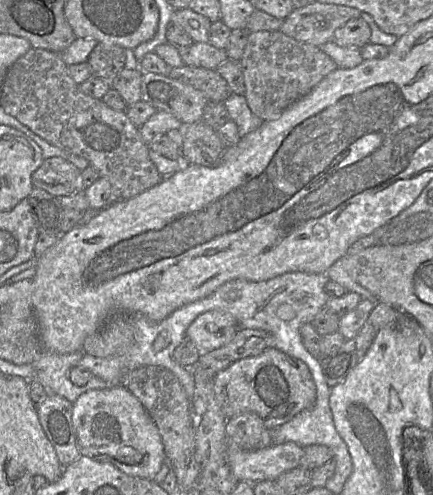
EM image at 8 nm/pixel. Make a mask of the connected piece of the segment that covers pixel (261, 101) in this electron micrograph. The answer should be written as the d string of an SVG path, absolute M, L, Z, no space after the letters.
M280 30L251 32L239 62L247 104L263 121L277 119L292 103L337 68L337 64L319 47L298 41Z

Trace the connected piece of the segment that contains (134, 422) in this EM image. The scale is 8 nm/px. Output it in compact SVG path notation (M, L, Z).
M125 387L89 390L73 403L72 423L80 455L113 464L135 478L153 479L166 455L159 430L141 402Z

